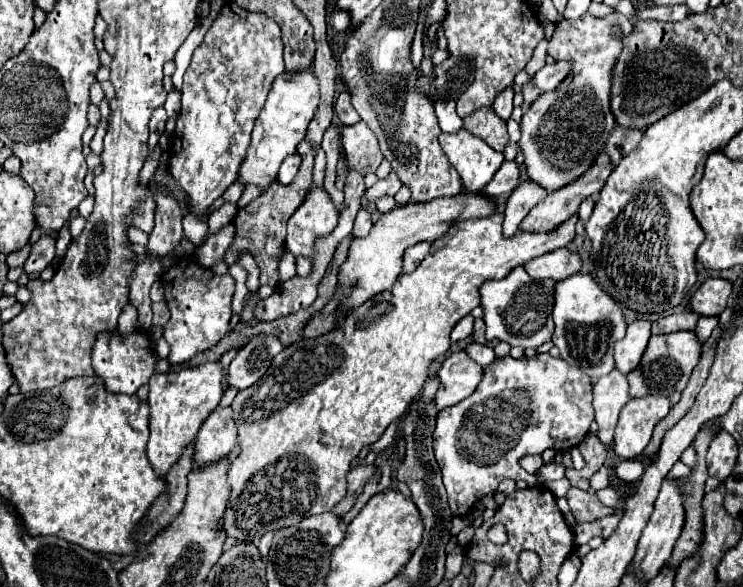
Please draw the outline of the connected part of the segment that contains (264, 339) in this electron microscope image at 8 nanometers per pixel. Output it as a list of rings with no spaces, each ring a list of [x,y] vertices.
[[[254,335],[232,359],[228,367],[228,385],[236,389],[252,387],[272,365],[272,359],[284,351],[278,335]]]

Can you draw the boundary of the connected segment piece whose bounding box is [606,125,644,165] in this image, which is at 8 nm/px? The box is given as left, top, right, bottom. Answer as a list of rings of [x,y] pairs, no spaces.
[[[616,125],[608,143],[606,143],[606,153],[610,155],[612,165],[618,165],[622,157],[626,157],[632,149],[636,149],[642,135],[644,133],[640,129],[626,129],[626,127]]]

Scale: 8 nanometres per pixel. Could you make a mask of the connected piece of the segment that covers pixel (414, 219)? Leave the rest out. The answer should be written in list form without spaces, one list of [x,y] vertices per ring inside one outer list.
[[[460,193],[456,197],[442,197],[430,203],[408,203],[404,207],[394,207],[388,213],[382,213],[374,223],[366,237],[356,237],[348,249],[348,257],[338,269],[338,287],[344,283],[344,291],[348,291],[348,311],[360,307],[372,295],[390,289],[396,277],[402,273],[402,255],[404,249],[416,245],[420,241],[434,241],[442,237],[456,219],[472,219],[472,217],[488,217],[496,211],[496,205],[488,201],[484,195],[476,193]]]

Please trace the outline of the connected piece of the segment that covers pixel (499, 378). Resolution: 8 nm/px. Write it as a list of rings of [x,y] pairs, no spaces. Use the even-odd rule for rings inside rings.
[[[542,353],[542,355],[536,355],[536,357],[524,357],[524,359],[514,359],[514,357],[498,357],[494,359],[482,373],[482,381],[480,385],[476,387],[476,391],[466,397],[464,401],[460,401],[458,405],[452,405],[452,407],[446,407],[444,411],[438,413],[438,423],[436,423],[436,429],[432,433],[432,439],[434,439],[434,451],[436,451],[436,461],[440,465],[440,471],[442,471],[442,477],[444,477],[444,487],[446,487],[446,493],[448,493],[448,503],[450,503],[450,509],[454,515],[466,515],[470,513],[476,503],[488,495],[488,493],[494,493],[498,483],[504,481],[504,479],[512,479],[512,481],[525,481],[528,483],[528,487],[536,486],[538,483],[538,476],[536,474],[530,474],[526,472],[520,465],[518,465],[518,459],[522,455],[540,455],[544,449],[552,447],[556,451],[570,451],[572,447],[580,445],[580,441],[586,437],[586,433],[590,431],[590,425],[594,423],[594,407],[592,407],[592,383],[590,383],[590,377],[584,375],[578,367],[572,367],[568,365],[564,359],[554,359],[550,353]]]

